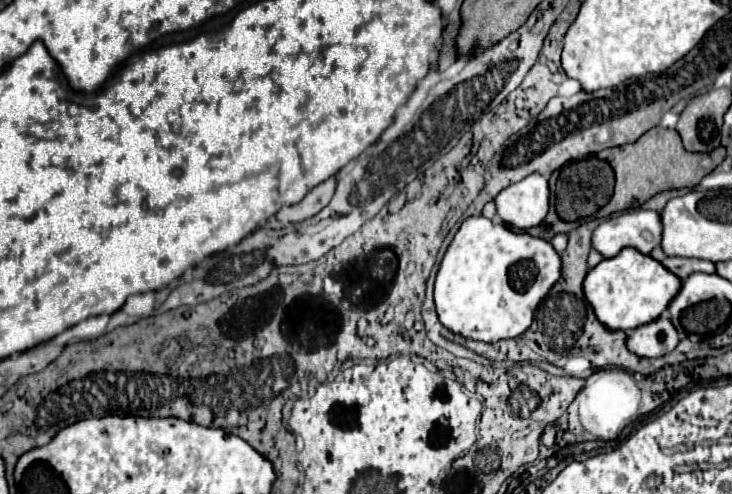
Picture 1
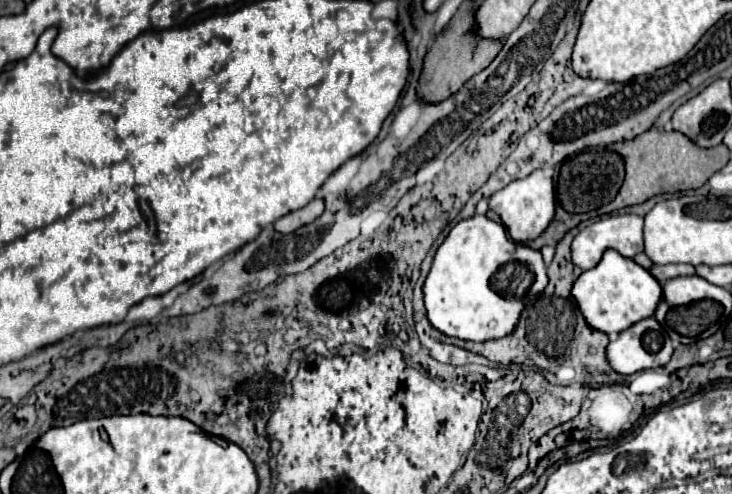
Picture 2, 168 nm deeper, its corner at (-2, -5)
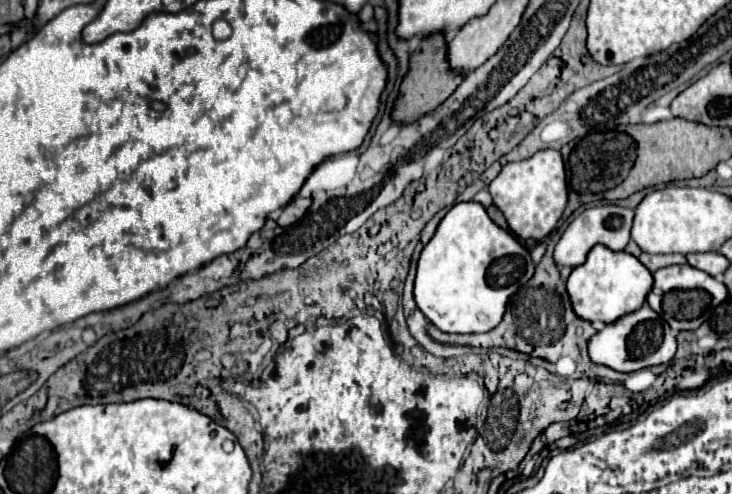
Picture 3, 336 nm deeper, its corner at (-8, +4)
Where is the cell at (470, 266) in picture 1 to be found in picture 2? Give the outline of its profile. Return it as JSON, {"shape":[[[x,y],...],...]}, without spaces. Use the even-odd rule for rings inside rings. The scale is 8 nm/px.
{"shape":[[[473,215],[471,219],[459,221],[435,253],[431,271],[423,285],[427,317],[437,331],[449,337],[477,343],[501,339],[517,329],[525,303],[535,299],[547,287],[547,283],[547,265],[541,251],[535,251],[525,243],[511,241],[505,233],[505,227],[487,219],[485,215]]]}

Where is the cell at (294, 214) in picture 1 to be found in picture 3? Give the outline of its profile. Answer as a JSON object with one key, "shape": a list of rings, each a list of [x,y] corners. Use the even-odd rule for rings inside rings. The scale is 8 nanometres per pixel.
{"shape":[[[295,196],[295,198],[283,208],[277,224],[279,224],[279,226],[291,226],[293,222],[297,222],[297,220],[305,214],[305,210],[307,210],[309,206],[311,206],[311,198]]]}

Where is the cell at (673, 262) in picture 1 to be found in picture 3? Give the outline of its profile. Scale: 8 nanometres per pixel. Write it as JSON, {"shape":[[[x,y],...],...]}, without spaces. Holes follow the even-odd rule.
{"shape":[[[641,254],[639,260],[649,272],[655,272],[655,270],[659,270],[663,266],[671,266],[671,264],[685,264],[683,254]]]}

